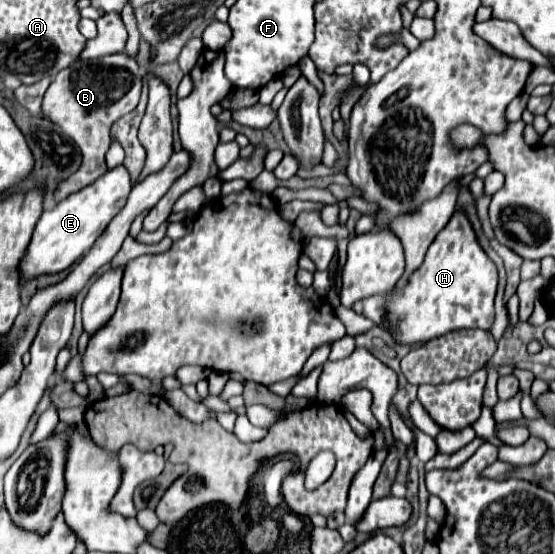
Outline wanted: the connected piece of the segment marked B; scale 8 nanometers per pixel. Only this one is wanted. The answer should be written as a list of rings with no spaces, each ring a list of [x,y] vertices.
[[[125,52],[109,54],[103,58],[77,60],[55,76],[43,98],[43,114],[51,118],[51,122],[61,126],[63,132],[71,136],[83,152],[83,162],[79,170],[71,174],[71,178],[59,182],[59,186],[55,188],[55,202],[61,202],[73,192],[79,192],[81,188],[89,186],[91,182],[95,182],[95,178],[107,172],[105,152],[111,146],[111,124],[123,114],[135,110],[141,96],[141,86],[143,68],[137,64],[135,58],[127,56]]]

